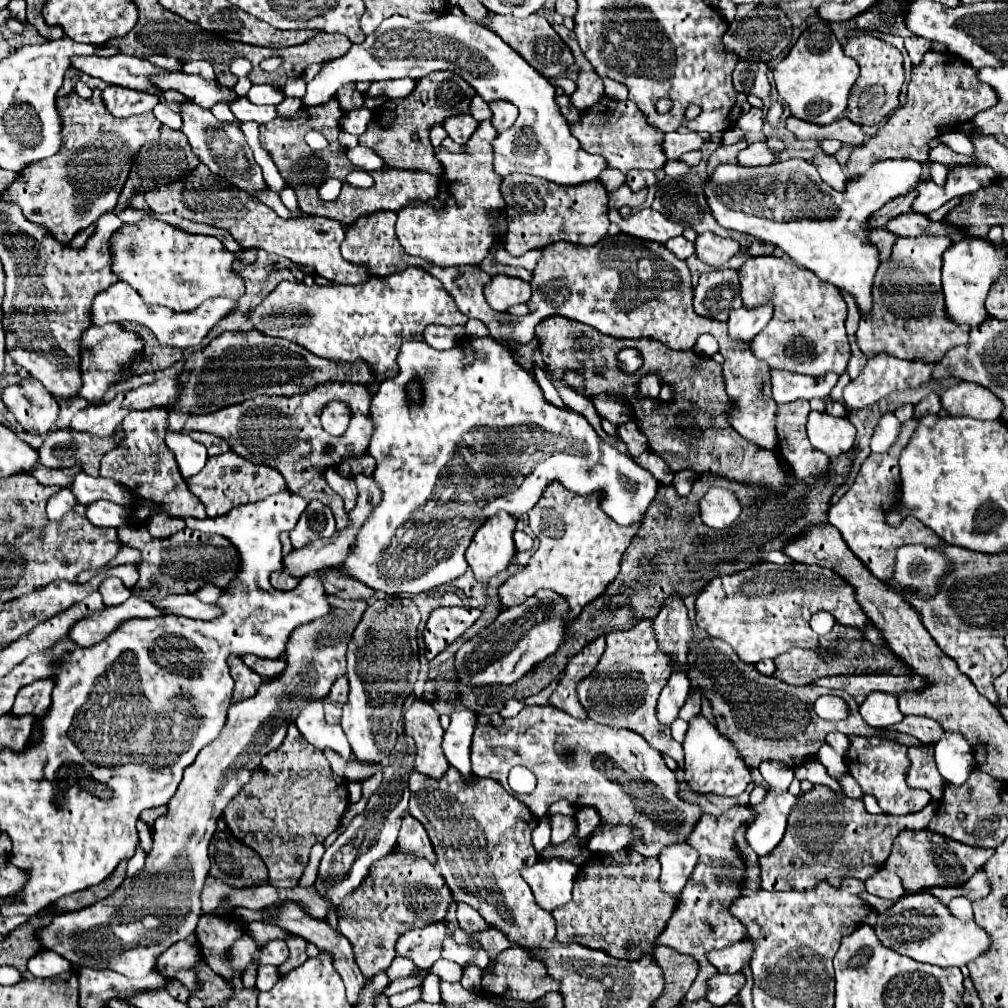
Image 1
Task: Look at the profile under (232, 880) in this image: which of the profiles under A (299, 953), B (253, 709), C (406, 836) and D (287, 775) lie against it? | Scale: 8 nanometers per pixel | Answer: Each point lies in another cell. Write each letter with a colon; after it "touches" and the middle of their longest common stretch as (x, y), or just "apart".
A: apart
B: touches (210, 844)
C: apart
D: touches (248, 846)

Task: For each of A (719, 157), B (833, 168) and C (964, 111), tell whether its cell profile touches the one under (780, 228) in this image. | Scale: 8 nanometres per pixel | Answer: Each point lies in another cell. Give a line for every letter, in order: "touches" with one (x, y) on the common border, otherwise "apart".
A: touches (722, 163)
B: touches (825, 182)
C: touches (886, 159)

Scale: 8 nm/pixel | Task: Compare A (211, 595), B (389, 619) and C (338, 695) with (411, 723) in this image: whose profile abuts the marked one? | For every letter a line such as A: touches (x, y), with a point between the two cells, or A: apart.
A: apart
B: touches (404, 710)
C: apart

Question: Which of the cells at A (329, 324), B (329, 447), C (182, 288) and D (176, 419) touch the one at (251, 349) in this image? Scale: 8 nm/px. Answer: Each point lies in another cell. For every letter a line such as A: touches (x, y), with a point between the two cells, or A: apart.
A: touches (303, 348)
B: touches (279, 395)
C: apart
D: touches (179, 411)

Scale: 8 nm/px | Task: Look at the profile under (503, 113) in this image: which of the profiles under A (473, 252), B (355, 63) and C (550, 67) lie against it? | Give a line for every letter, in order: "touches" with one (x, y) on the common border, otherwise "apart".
A: touches (494, 127)
B: touches (514, 105)
C: apart

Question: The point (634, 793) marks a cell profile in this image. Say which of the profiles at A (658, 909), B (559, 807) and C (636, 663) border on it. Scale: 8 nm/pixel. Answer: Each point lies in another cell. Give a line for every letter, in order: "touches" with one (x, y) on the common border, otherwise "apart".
A: touches (643, 854)
B: touches (560, 799)
C: touches (630, 730)

